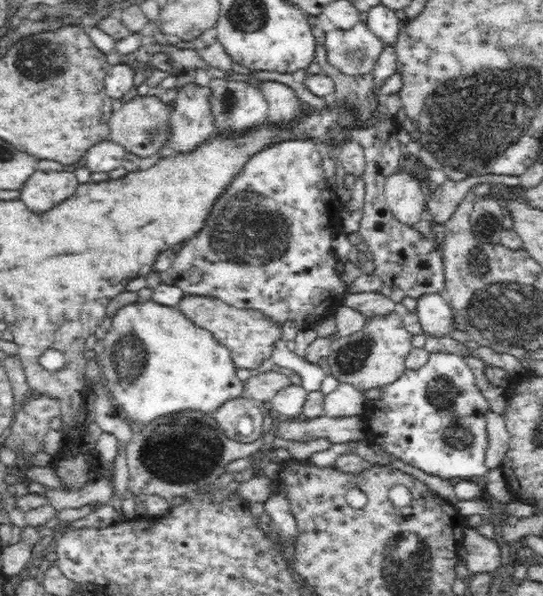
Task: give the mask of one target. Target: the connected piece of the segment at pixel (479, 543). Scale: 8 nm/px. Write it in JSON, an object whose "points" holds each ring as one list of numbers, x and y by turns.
{"points":[[470,527,465,530,462,546,466,548,465,564,470,577,482,573,492,574,501,565,500,542,486,540]]}

